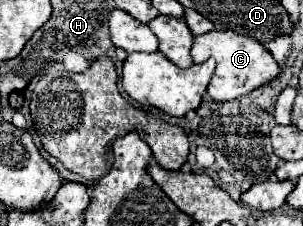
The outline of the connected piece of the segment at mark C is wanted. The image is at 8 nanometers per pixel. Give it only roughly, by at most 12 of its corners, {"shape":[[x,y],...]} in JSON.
{"shape":[[232,31],[194,37],[194,63],[218,63],[208,85],[232,101],[270,83],[278,63],[260,41]]}

